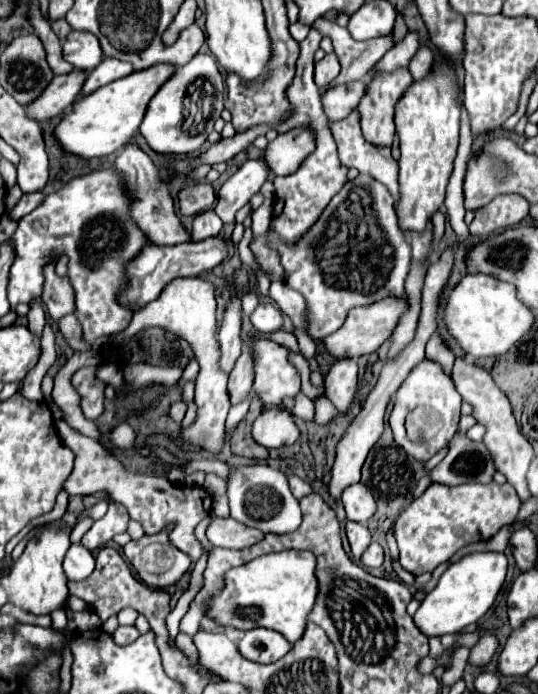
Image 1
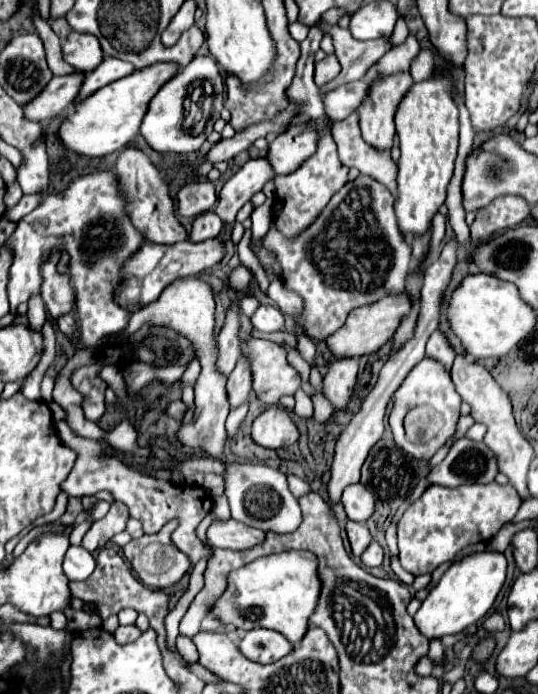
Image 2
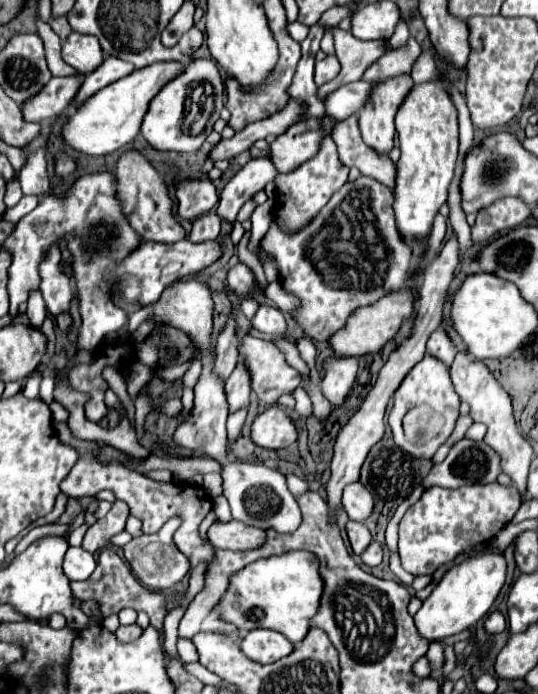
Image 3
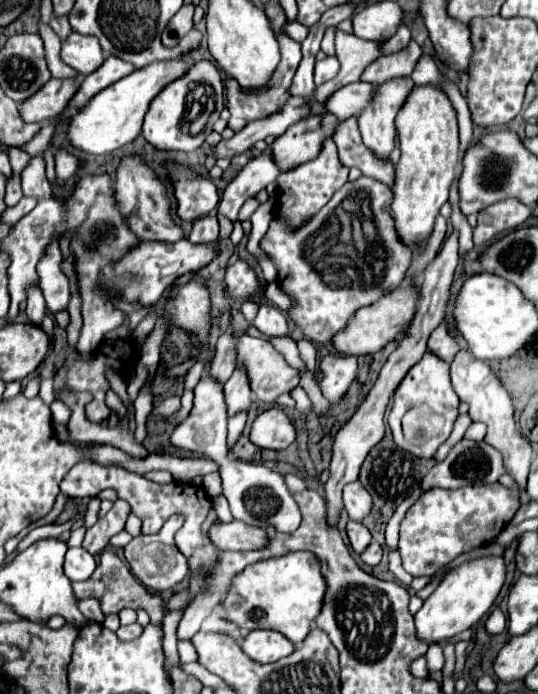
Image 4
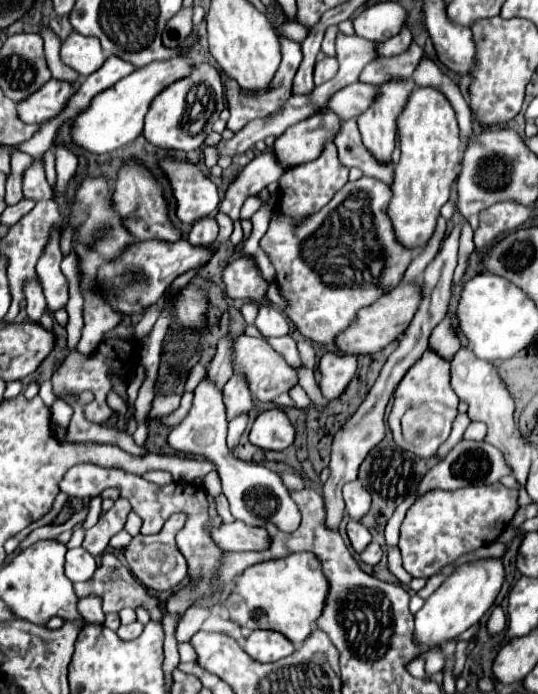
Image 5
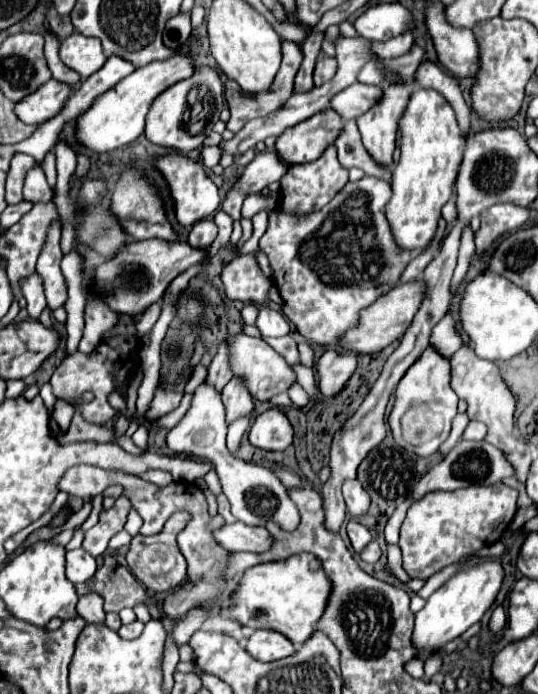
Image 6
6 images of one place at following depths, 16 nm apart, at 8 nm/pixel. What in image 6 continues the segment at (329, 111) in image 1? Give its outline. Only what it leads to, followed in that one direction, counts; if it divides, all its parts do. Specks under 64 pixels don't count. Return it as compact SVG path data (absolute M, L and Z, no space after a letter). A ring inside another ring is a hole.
M352 84L348 88L344 88L344 92L338 92L332 98L330 108L342 116L342 120L350 120L350 118L360 118L370 106L376 104L376 100L380 98L382 86L370 86L370 84Z

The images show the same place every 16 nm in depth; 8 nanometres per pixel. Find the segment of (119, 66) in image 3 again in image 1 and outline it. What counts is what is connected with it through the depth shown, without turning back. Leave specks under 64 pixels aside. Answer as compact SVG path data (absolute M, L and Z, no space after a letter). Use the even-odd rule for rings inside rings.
M104 58L90 74L88 74L88 80L82 88L82 96L86 96L88 92L94 92L96 88L104 86L104 84L110 84L118 78L124 78L132 74L132 64L124 64L120 60L112 60L112 58Z

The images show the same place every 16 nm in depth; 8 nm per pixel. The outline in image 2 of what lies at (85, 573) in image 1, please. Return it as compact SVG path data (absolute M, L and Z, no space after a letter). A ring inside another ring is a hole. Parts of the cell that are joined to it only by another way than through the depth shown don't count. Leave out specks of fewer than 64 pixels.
M70 546L64 556L64 574L68 580L86 580L94 572L94 556L84 546Z

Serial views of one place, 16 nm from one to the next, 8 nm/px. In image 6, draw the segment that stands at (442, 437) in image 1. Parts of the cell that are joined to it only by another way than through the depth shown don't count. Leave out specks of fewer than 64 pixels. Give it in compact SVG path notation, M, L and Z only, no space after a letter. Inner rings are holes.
M426 348L420 360L408 368L394 396L394 408L388 418L394 442L400 448L424 458L438 452L440 444L448 438L452 420L458 412L458 396L450 388L450 362L442 358L434 348Z

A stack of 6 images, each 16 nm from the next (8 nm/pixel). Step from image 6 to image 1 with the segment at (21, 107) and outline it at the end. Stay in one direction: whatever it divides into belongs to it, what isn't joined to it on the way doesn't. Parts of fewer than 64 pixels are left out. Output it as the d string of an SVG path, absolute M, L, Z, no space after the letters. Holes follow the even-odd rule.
M78 68L68 74L54 76L54 80L44 90L44 96L40 96L40 100L34 100L26 108L28 116L42 122L64 114L72 106L72 102L80 96L86 76L88 76L88 70L78 70Z

